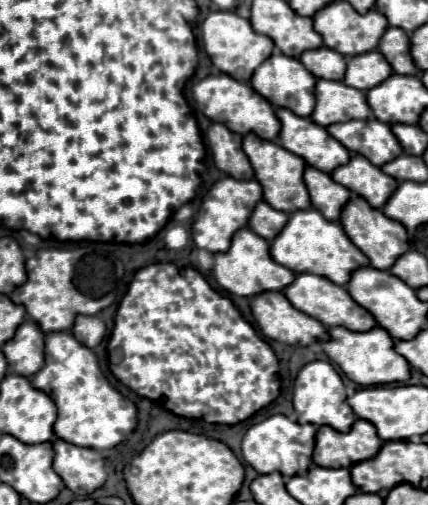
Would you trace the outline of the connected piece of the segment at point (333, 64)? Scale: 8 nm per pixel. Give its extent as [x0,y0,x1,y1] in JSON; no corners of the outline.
[299,47,347,81]

